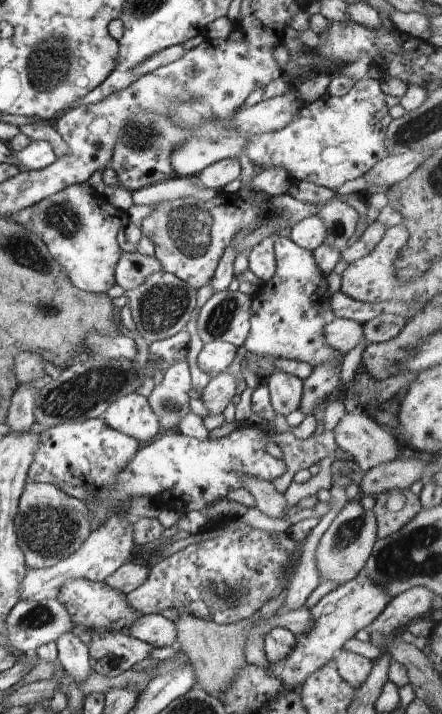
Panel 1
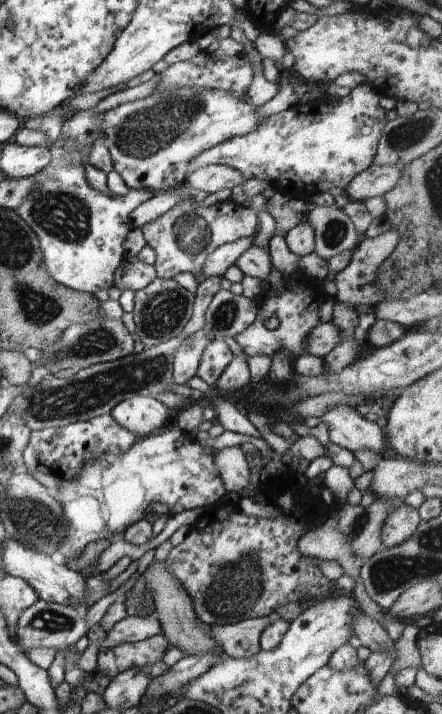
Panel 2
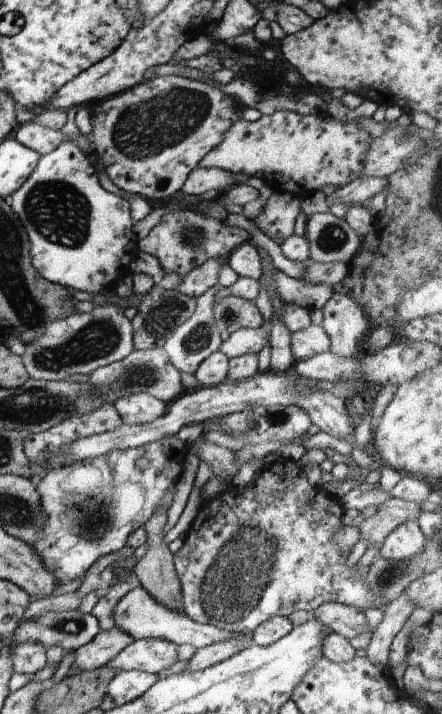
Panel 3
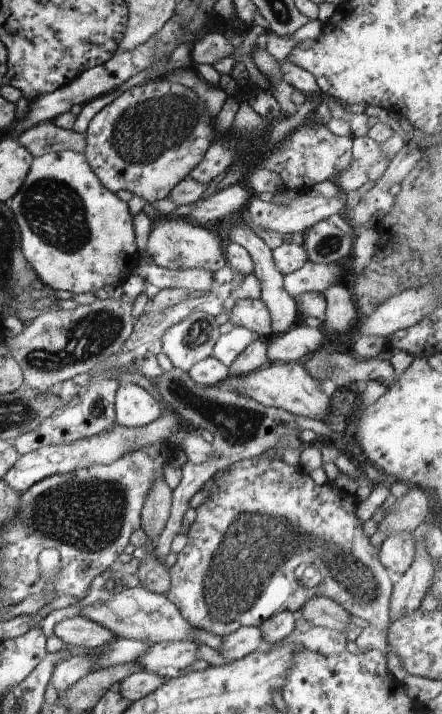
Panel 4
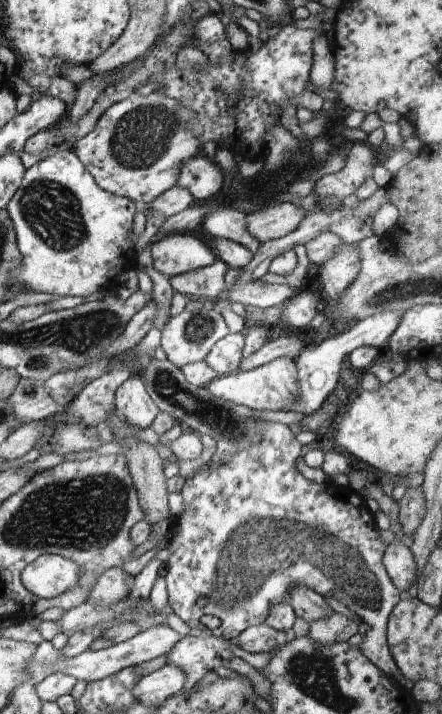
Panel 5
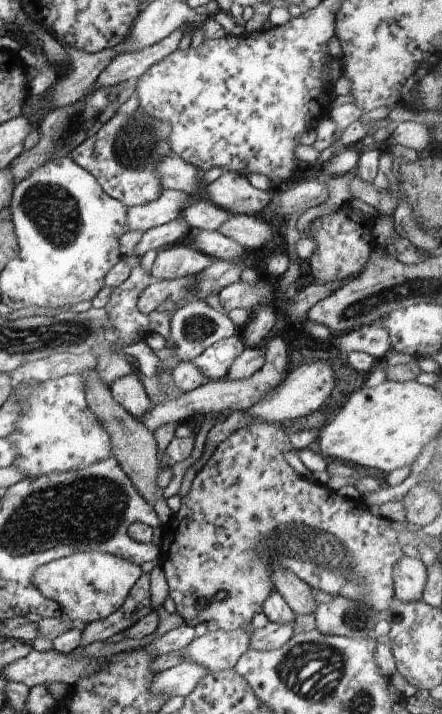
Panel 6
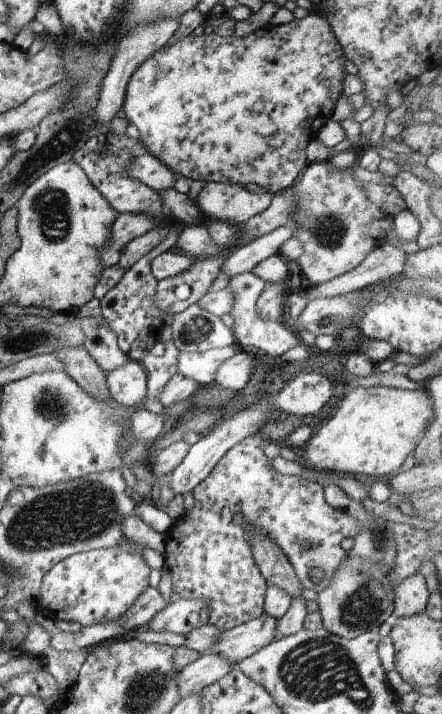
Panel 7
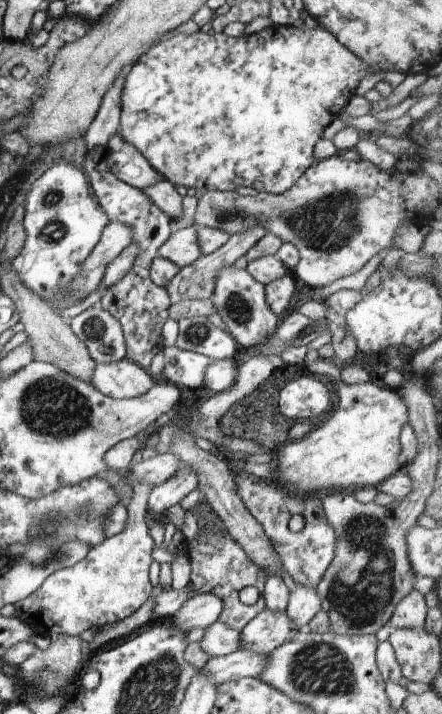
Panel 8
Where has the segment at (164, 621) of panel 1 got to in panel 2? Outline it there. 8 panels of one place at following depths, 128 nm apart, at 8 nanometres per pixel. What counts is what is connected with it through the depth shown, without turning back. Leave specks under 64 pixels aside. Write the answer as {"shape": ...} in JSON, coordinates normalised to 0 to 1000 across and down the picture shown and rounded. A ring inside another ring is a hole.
{"shape":[[[351,860],[310,863],[290,861],[258,874],[240,887],[240,895],[231,899],[229,909],[253,908],[276,899],[312,899],[344,894],[367,887],[367,874]]]}

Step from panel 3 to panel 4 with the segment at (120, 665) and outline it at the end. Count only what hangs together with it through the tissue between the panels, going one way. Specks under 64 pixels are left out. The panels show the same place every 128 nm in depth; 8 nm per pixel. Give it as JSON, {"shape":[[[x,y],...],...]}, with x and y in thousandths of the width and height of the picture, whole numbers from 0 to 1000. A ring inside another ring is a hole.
{"shape":[[[367,898],[344,901],[339,908],[303,924],[303,930],[317,930],[321,940],[357,944],[371,950],[394,950],[407,944],[432,941],[434,927],[448,924],[448,905],[441,899],[425,898]]]}

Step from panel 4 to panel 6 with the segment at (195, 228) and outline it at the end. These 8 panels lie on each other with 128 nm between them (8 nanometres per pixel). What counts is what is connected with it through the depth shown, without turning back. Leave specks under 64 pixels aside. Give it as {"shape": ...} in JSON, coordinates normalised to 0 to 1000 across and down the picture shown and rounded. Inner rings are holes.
{"shape":[[[389,342],[355,352],[342,385],[353,394],[439,387],[482,368],[475,357],[423,343]]]}

